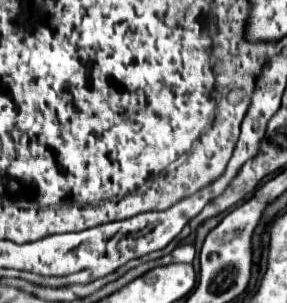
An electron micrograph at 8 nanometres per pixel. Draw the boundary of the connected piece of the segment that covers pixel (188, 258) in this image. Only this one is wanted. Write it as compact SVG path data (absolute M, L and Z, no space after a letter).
M180 245L172 251L172 255L176 255L176 263L192 263L196 251L192 245Z

